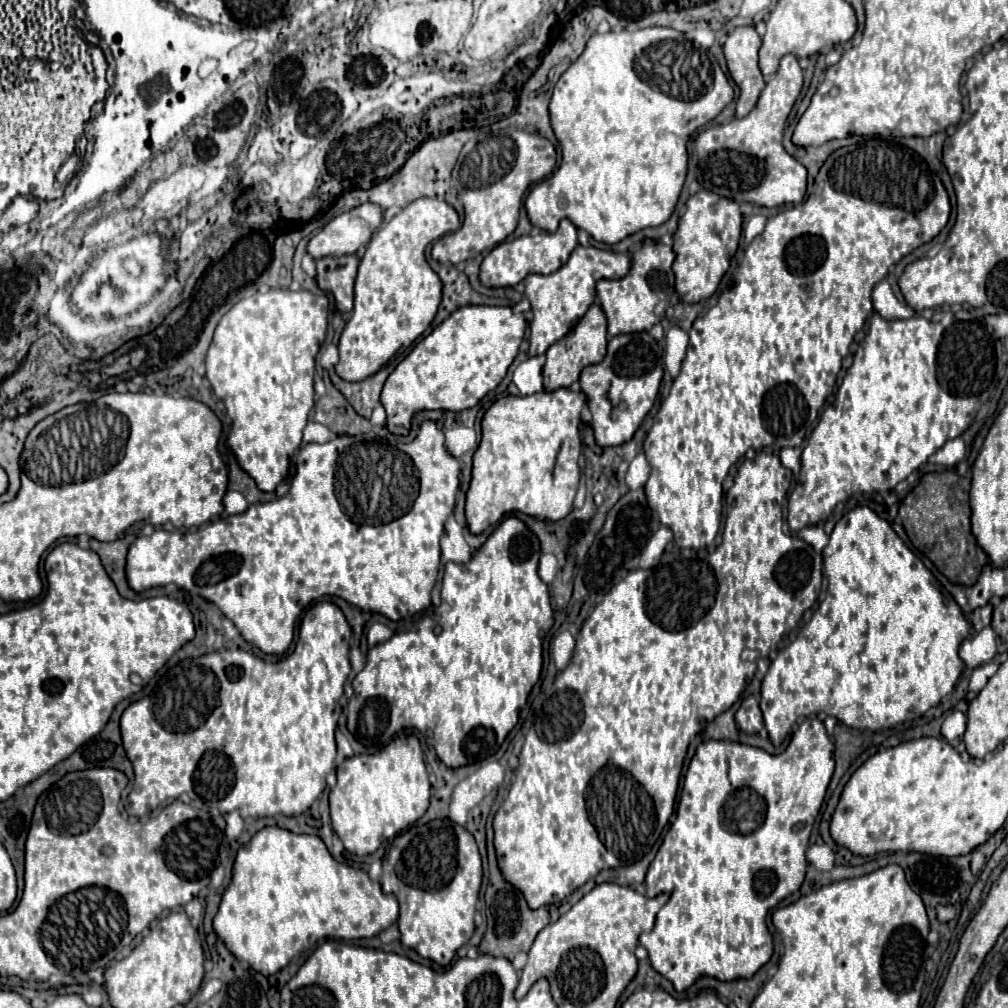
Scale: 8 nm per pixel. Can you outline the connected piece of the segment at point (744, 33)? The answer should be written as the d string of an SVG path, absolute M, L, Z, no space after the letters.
M739 26L729 32L723 44L723 54L731 80L739 88L739 100L735 106L735 116L747 116L757 104L757 96L765 86L763 74L757 66L757 52L761 48L761 38L753 26Z

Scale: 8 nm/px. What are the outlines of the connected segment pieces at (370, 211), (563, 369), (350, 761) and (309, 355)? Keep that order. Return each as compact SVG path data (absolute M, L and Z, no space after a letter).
M361 204L349 212L335 216L319 234L315 234L307 252L317 260L323 256L355 254L359 246L367 244L383 220L383 210L377 204Z
M595 302L587 310L587 314L579 320L579 324L565 334L559 342L549 346L545 352L547 362L543 366L543 386L547 392L559 390L559 388L569 388L573 382L579 380L579 374L585 366L597 364L605 358L605 348L607 348L607 318L601 310L601 306Z
M409 734L409 736L397 735L383 750L377 754L357 754L345 758L337 766L337 784L329 792L329 808L331 824L337 836L341 838L343 846L359 856L373 854L383 842L395 838L401 834L405 828L409 828L413 822L417 822L427 806L429 806L429 776L427 768L423 762L423 750L419 744L419 738Z
M269 290L269 292L265 292L265 294L257 292L257 294L251 296L251 298L239 300L239 302L221 318L221 322L219 322L217 328L215 328L215 336L213 336L213 342L211 342L209 350L207 350L207 358L205 358L205 364L207 364L207 374L205 374L205 376L207 376L207 380L209 380L211 388L213 388L213 394L215 394L219 400L223 400L225 410L227 410L227 414L229 414L229 418L231 418L231 432L229 432L225 444L233 450L233 454L235 454L239 466L241 466L241 468L257 482L257 486L259 486L261 490L265 490L265 492L273 492L275 486L277 486L281 480L287 478L287 474L289 474L289 464L291 464L291 456L293 456L293 452L301 446L301 432L303 432L303 428L305 428L305 424L307 424L307 418L309 418L309 412L311 412L311 408L313 408L315 356L317 356L317 352L319 352L319 348L321 348L321 344L323 344L323 340L325 340L325 332L327 332L327 296L315 296L315 294L307 292L307 290L297 290L297 292L293 292L293 290Z

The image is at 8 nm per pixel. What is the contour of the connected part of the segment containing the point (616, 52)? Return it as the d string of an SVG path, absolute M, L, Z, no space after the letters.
M661 26L643 28L637 32L629 32L629 30L605 32L605 34L595 32L587 40L581 56L561 74L561 78L557 80L557 84L553 88L553 96L549 102L549 116L551 116L551 128L555 132L555 138L561 144L563 158L561 158L559 168L549 178L535 184L525 198L525 210L527 210L531 224L545 232L555 232L559 220L569 218L577 228L587 230L597 242L607 242L607 244L615 244L615 242L623 240L625 236L639 232L643 228L661 226L663 222L667 222L667 218L671 216L671 212L679 200L679 192L681 192L681 186L683 186L683 180L687 174L687 140L689 140L689 136L695 134L703 124L713 120L731 100L733 100L733 88L731 88L729 80L723 76L723 72L719 70L715 60L711 60L707 56L707 62L703 62L701 54L697 52L697 66L693 66L693 44L683 36L683 32L677 32L673 28L661 28Z

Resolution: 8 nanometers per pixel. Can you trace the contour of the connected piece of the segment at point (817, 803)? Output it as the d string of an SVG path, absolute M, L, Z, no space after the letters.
M807 716L799 728L793 732L789 746L785 748L785 752L781 754L767 754L763 748L753 748L747 744L739 744L739 742L725 742L725 740L707 740L701 742L695 750L695 756L689 762L689 768L685 772L685 782L683 782L683 790L681 790L681 798L677 804L677 812L675 812L675 820L669 826L669 832L665 834L649 870L645 876L645 886L647 886L647 896L657 896L661 892L669 892L671 898L669 902L659 910L657 920L655 920L655 928L647 934L641 936L639 942L641 946L647 948L649 952L649 960L651 966L663 974L677 992L683 992L685 988L689 988L699 976L713 976L719 980L737 980L737 978L751 978L765 962L769 962L771 954L773 954L773 940L771 934L767 930L765 918L769 908L775 908L779 900L783 900L785 896L793 894L795 890L799 890L803 878L805 878L805 870L807 870L807 860L805 860L805 850L809 844L809 834L813 828L813 822L821 810L823 798L825 798L826 790L831 781L831 774L835 768L834 743L828 736L823 722L817 716Z

